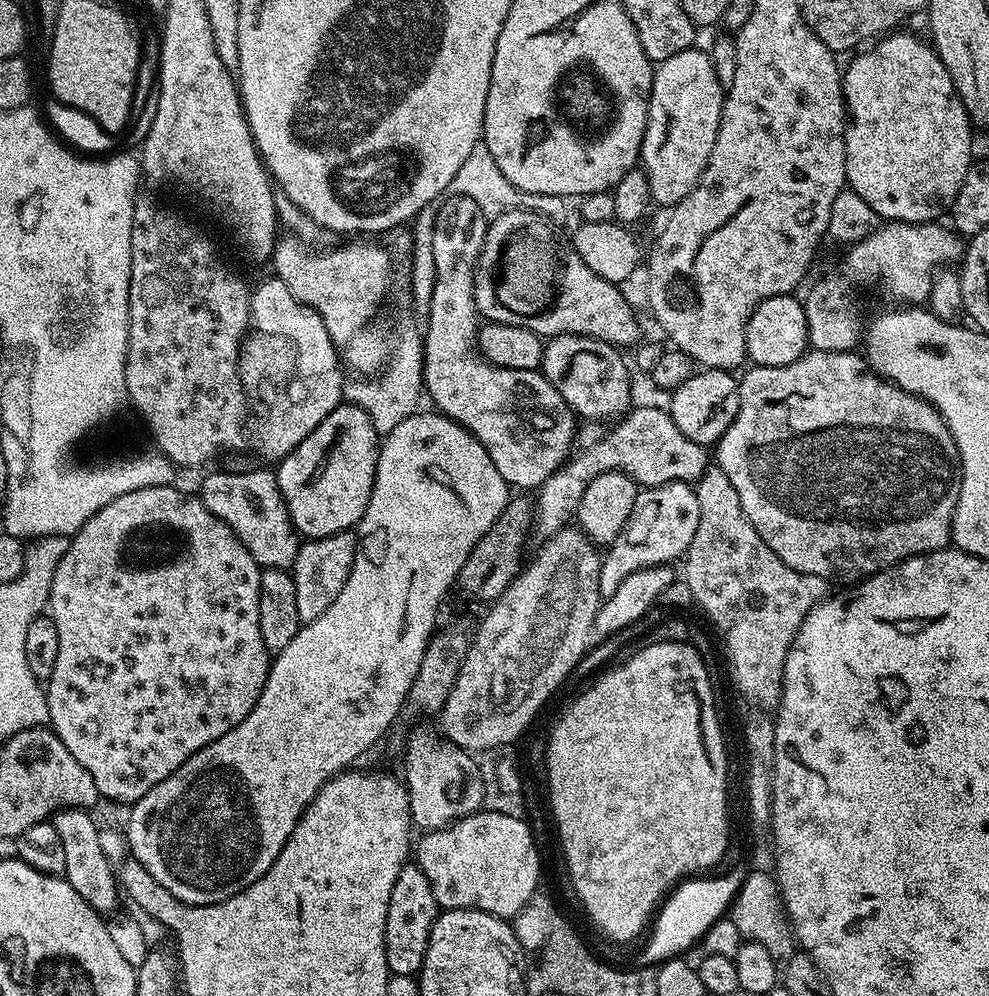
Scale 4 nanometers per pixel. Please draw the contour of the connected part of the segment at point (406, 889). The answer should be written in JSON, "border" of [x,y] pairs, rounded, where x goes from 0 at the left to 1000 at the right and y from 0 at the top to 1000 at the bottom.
{"border":[[[414,865],[402,873],[402,883],[398,885],[398,894],[394,894],[394,910],[390,910],[390,938],[388,939],[388,953],[392,974],[398,980],[421,980],[427,966],[431,962],[431,950],[435,946],[435,934],[439,930],[443,919],[443,909],[439,902],[439,894],[435,894],[435,886],[431,878],[420,865]]]}

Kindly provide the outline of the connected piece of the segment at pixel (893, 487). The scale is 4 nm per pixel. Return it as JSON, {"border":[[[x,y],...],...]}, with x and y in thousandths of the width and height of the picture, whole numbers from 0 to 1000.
{"border":[[[814,352],[803,363],[795,367],[778,369],[757,368],[757,373],[747,379],[748,407],[742,424],[734,436],[723,447],[723,465],[732,473],[734,480],[742,488],[758,528],[766,532],[770,544],[795,564],[795,568],[805,570],[815,578],[826,578],[838,584],[846,582],[849,588],[860,588],[883,574],[891,574],[900,568],[910,566],[921,558],[931,558],[937,554],[947,554],[963,546],[963,521],[971,495],[971,457],[969,448],[950,419],[950,413],[938,406],[930,398],[912,392],[892,378],[887,378],[878,367],[877,360],[869,352],[827,353]]]}

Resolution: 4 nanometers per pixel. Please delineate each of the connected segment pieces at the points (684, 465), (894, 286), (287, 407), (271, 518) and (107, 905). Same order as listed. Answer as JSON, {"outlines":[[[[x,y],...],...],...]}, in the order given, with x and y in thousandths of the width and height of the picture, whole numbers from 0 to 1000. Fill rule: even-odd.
{"outlines":[[[[640,409],[630,421],[620,425],[612,433],[609,444],[583,453],[546,487],[540,498],[541,537],[553,540],[564,536],[564,532],[575,529],[588,504],[593,488],[601,484],[601,480],[605,480],[605,476],[610,474],[634,474],[644,487],[660,490],[677,484],[700,486],[708,481],[709,476],[717,468],[717,451],[706,444],[698,444],[698,440],[690,436],[690,432],[686,432],[681,424],[678,413],[660,409],[653,411]]],[[[905,223],[891,224],[872,243],[860,246],[853,257],[853,277],[861,285],[878,285],[881,281],[887,281],[894,288],[898,297],[906,300],[905,304],[910,307],[930,307],[938,300],[941,293],[942,279],[947,272],[956,267],[963,267],[975,256],[976,242],[962,228],[953,224],[943,223],[940,225],[907,225]]],[[[278,279],[267,281],[263,286],[255,289],[255,319],[253,322],[253,332],[247,339],[247,344],[243,347],[243,383],[247,389],[247,394],[251,397],[254,413],[263,421],[263,431],[259,434],[259,450],[271,462],[282,464],[287,459],[292,458],[302,446],[308,442],[311,437],[326,424],[326,420],[330,420],[330,416],[334,416],[346,404],[346,395],[348,393],[349,374],[344,374],[346,370],[346,361],[342,356],[342,351],[336,346],[336,336],[330,331],[330,327],[326,323],[326,319],[320,312],[307,305],[301,299],[297,299],[297,295],[293,295],[293,287],[289,287],[289,283]]],[[[278,473],[214,474],[203,484],[200,497],[208,512],[226,524],[241,544],[253,552],[253,560],[257,560],[264,571],[294,571],[305,542],[289,512]]],[[[62,811],[52,820],[52,827],[63,843],[64,852],[67,853],[67,869],[64,876],[65,883],[83,898],[87,907],[102,918],[110,918],[117,912],[117,896],[119,900],[119,882],[115,877],[115,869],[103,857],[100,826],[93,824],[92,814],[83,811]]]]}

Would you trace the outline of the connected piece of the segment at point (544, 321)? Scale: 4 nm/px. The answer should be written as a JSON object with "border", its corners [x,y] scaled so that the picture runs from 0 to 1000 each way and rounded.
{"border":[[[521,209],[507,217],[496,218],[489,246],[481,261],[479,275],[479,303],[481,312],[490,322],[498,325],[528,327],[547,339],[568,335],[600,337],[614,345],[642,346],[648,340],[647,325],[639,314],[633,298],[622,285],[613,283],[578,249],[577,240],[566,234],[567,230],[547,213]]]}

